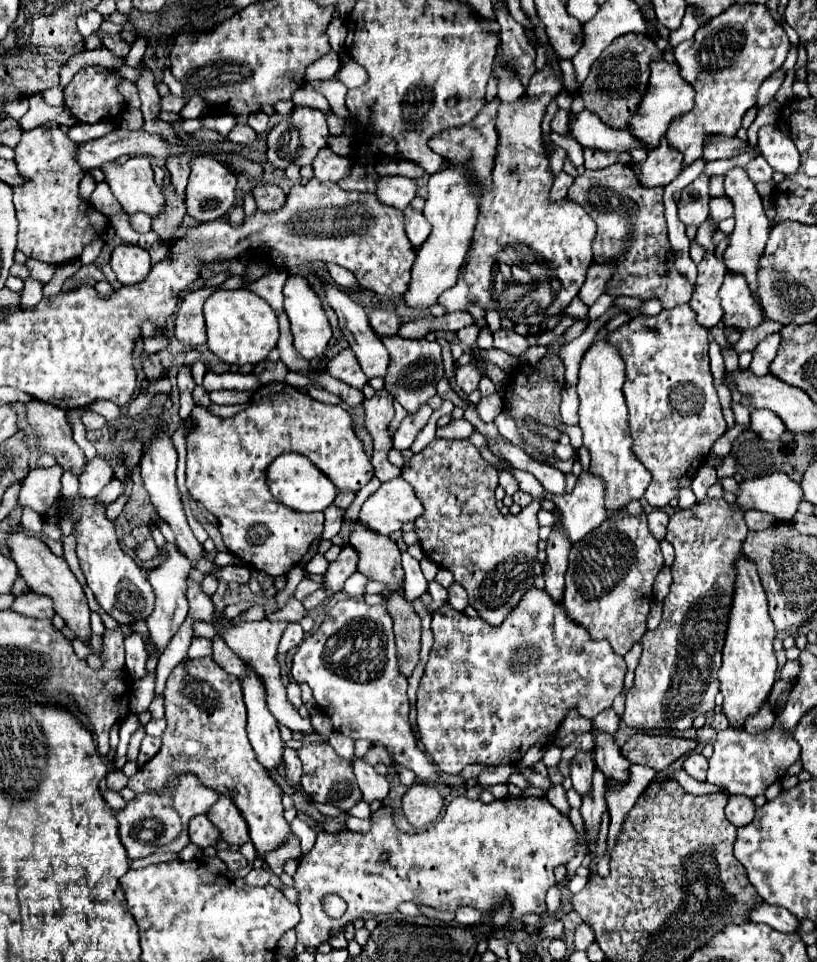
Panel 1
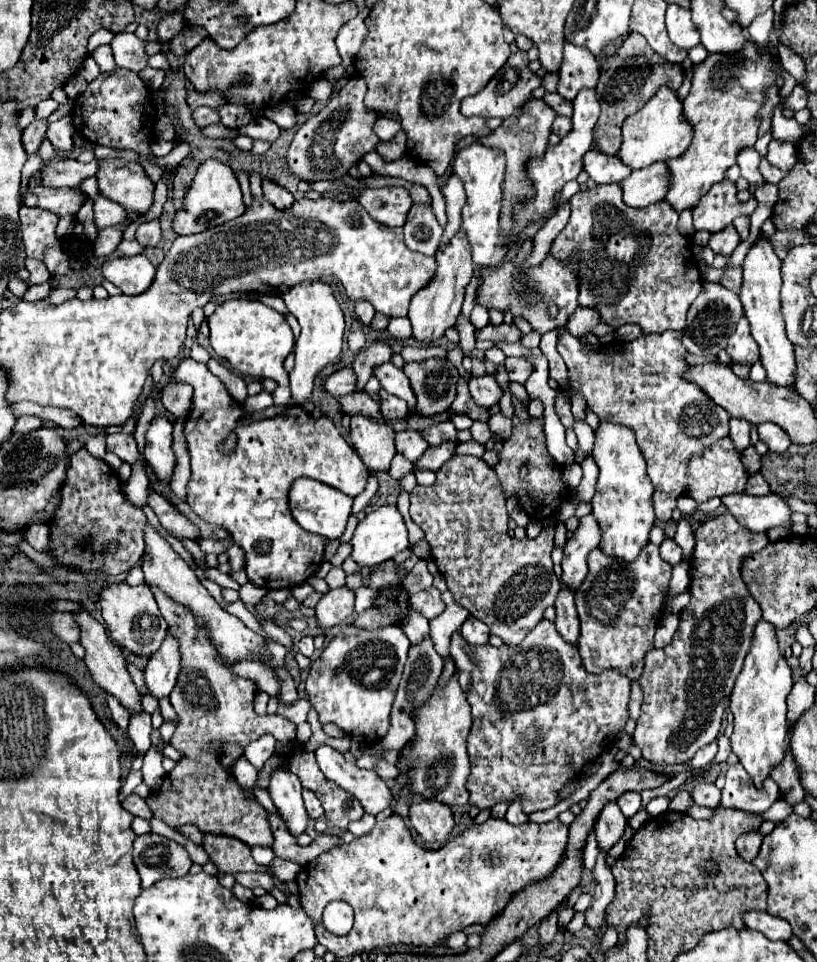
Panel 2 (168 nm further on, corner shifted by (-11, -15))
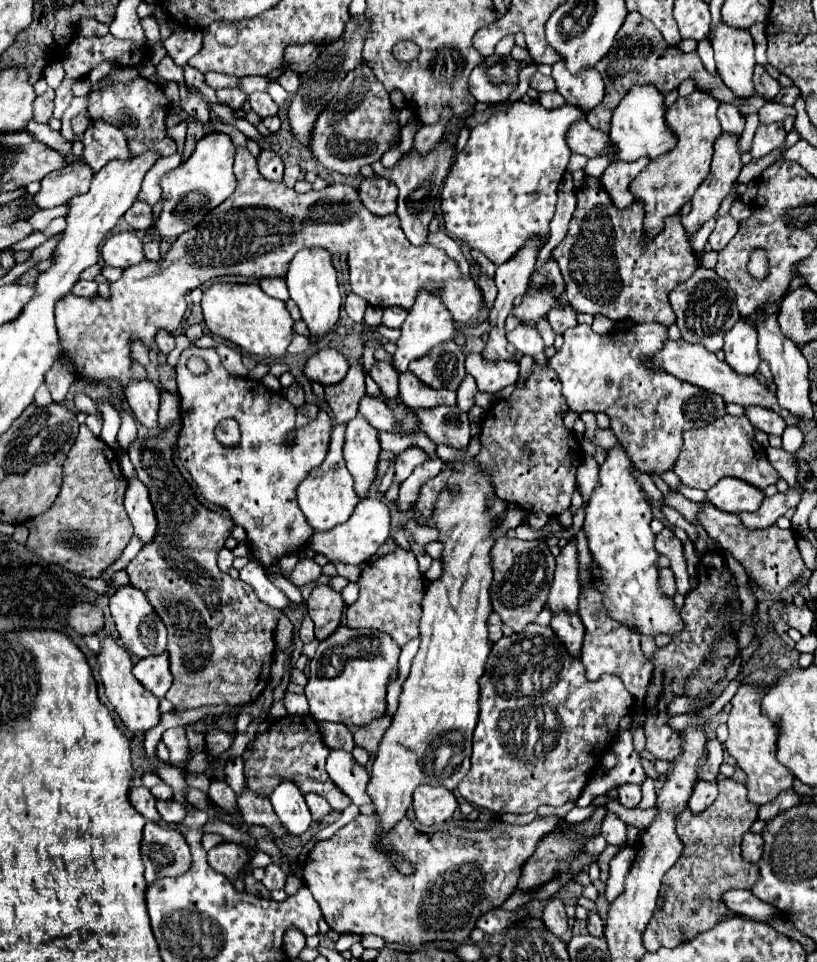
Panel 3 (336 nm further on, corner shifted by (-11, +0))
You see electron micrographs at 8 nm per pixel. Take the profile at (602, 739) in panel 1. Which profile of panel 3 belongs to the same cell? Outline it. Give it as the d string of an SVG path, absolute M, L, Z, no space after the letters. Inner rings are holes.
M622 784L618 788L618 802L626 808L634 808L638 806L642 794L640 794L640 786L638 784Z

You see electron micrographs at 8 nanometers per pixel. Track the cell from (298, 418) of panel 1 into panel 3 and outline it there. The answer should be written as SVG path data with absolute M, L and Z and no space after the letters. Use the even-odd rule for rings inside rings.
M196 346L186 348L176 364L176 382L178 382L180 410L182 410L182 430L180 430L178 444L176 444L178 456L180 456L180 462L184 464L184 468L190 472L192 480L198 484L202 496L208 502L226 508L232 516L232 522L246 530L248 546L252 550L250 554L264 568L274 566L286 554L292 554L292 552L300 554L302 550L306 550L308 540L314 534L314 530L310 528L310 524L302 516L302 510L298 508L296 488L312 468L316 468L324 462L324 458L328 454L330 436L332 436L330 416L324 410L320 410L316 420L312 420L304 428L296 428L296 408L282 394L270 392L256 380L228 374L224 370L224 366L220 364L220 356L214 348L196 348ZM190 356L202 358L208 364L208 370L200 376L190 374L190 370L186 368L186 362ZM224 418L234 418L240 424L242 438L232 448L222 446L214 438L214 428ZM290 434L294 434L292 444L288 444Z

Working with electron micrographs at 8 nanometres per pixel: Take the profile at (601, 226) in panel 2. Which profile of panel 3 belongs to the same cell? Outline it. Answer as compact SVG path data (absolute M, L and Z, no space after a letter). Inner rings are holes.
M584 176L582 186L576 190L576 210L570 220L568 234L552 250L552 258L558 262L564 282L566 282L568 304L576 312L602 314L610 320L632 318L634 322L662 322L666 326L676 322L668 294L694 274L694 270L698 268L698 258L688 244L686 230L678 214L668 216L664 220L664 228L646 244L642 242L646 236L644 220L646 220L646 208L640 200L634 200L628 208L618 208L612 202L610 194L602 188L600 178Z

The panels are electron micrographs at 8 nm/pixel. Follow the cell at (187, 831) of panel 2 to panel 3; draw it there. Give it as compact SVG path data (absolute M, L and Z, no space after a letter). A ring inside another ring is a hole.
M158 800L156 808L158 808L160 816L162 816L164 820L168 820L168 822L182 822L184 816L186 816L186 810L184 810L182 804L178 804L176 800L168 800L168 802Z

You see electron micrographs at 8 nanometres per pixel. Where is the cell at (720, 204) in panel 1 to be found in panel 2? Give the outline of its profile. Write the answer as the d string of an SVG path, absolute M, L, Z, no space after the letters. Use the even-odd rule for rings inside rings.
M728 225L728 227L724 227L722 231L718 231L718 233L714 233L714 235L710 237L708 247L710 247L714 253L720 253L720 255L724 255L724 257L730 257L732 251L738 247L738 243L740 243L738 231L734 229L734 225Z

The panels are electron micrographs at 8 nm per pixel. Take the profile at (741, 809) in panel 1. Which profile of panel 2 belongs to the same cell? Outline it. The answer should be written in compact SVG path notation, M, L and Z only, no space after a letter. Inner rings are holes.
M752 831L752 833L748 833L748 835L738 837L738 841L736 841L736 851L738 851L738 855L742 855L742 859L752 861L752 859L758 855L760 845L762 845L762 835L760 835L760 831Z

